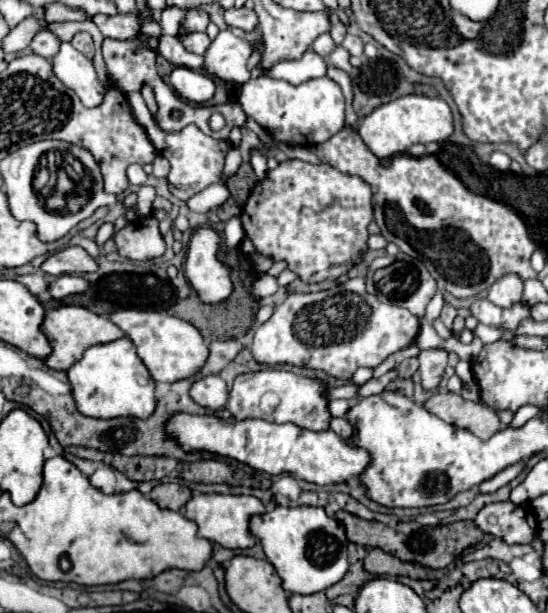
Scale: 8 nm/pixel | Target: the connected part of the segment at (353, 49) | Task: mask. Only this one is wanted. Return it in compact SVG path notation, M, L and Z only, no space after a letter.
M348 34L342 42L342 46L352 54L352 56L362 56L362 50L364 50L364 42L360 40L360 36L352 36Z

